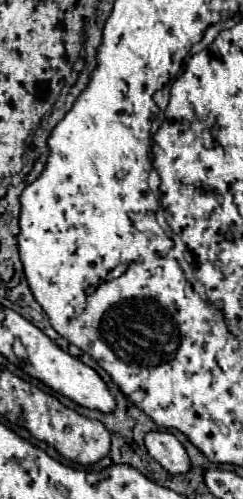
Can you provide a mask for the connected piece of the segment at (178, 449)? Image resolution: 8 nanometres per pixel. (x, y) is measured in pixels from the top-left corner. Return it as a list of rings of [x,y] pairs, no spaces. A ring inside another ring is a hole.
[[[148,432],[146,448],[150,456],[160,462],[170,474],[186,474],[190,472],[190,456],[180,440],[170,432]]]

